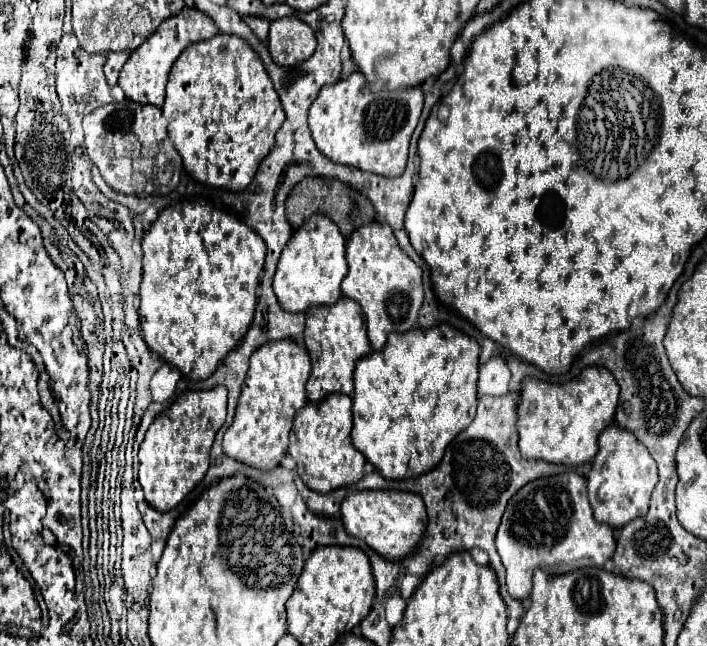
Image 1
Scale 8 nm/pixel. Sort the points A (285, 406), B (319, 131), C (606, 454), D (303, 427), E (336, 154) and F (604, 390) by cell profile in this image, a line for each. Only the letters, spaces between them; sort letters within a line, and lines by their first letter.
A
B E
C
D
F

